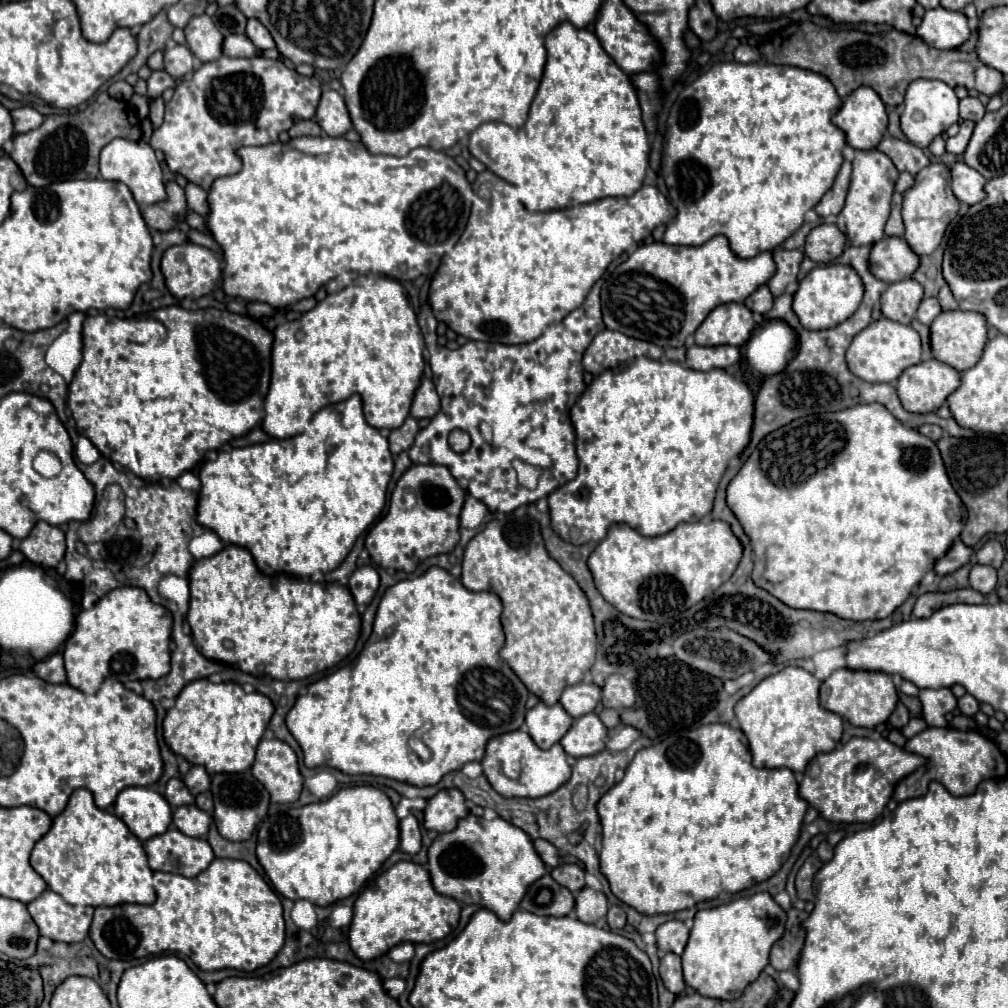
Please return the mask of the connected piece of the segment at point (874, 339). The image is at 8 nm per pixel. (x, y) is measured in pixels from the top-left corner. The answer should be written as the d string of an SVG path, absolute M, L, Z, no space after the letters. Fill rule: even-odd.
M880 318L858 332L846 352L848 370L866 382L896 382L904 368L920 362L920 336L912 326Z

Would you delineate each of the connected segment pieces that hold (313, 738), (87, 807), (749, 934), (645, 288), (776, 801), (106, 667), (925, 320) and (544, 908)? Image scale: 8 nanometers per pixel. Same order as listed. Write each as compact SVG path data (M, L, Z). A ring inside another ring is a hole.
M432 566L428 568L422 576L416 578L408 578L408 580L400 580L394 586L390 586L386 590L386 594L380 600L380 606L376 610L374 616L374 626L372 626L372 634L370 640L364 644L362 652L348 662L344 668L312 682L306 688L306 694L300 694L296 704L292 706L292 710L286 716L286 724L288 730L292 732L292 736L298 740L302 754L304 754L304 764L308 768L316 768L316 766L330 766L336 768L344 774L372 774L372 776L384 776L384 778L392 778L398 782L408 782L414 786L432 786L438 784L440 778L452 770L460 770L466 762L472 760L482 760L484 756L484 746L492 736L504 734L504 732L512 732L518 730L524 724L524 714L526 714L526 698L528 698L528 690L526 686L518 680L518 676L510 670L510 666L500 658L498 650L504 646L504 632L502 632L502 624L500 624L500 612L502 612L502 602L496 594L492 592L470 592L462 586L462 582L454 576L450 576L444 568L440 566ZM412 736L416 736L430 748L432 758L428 762L422 762L410 748L408 748L408 740Z
M84 788L74 790L66 810L52 820L50 830L36 842L30 864L46 880L48 888L68 904L118 906L152 904L156 900L142 842L120 818L100 810Z
M758 892L718 908L698 910L690 940L682 952L684 982L708 998L728 1000L740 996L740 992L744 992L744 988L768 966L770 948L784 934L780 916L786 916L786 912L768 892Z
M714 236L702 246L644 244L626 262L618 264L604 282L602 318L606 328L616 328L626 336L648 340L662 348L678 348L716 306L744 302L746 296L772 278L774 270L770 252L760 252L748 260L738 258L724 236Z
M706 724L696 730L686 732L678 738L668 738L656 746L644 748L636 752L634 760L626 768L626 776L622 782L614 784L596 804L596 810L600 814L602 824L602 850L600 850L600 872L606 876L612 894L622 900L624 904L636 908L638 912L644 912L646 916L656 914L670 914L680 912L686 908L694 908L698 902L710 900L718 896L720 892L736 894L740 890L746 890L758 882L768 880L772 874L780 870L780 866L788 860L792 846L796 844L802 828L804 812L808 810L808 804L798 796L798 784L794 780L794 774L788 768L782 770L768 770L768 768L756 768L752 766L752 754L748 748L748 740L742 730L732 728L728 724Z
M116 588L102 596L90 610L82 610L76 616L76 626L70 638L64 644L64 668L68 676L68 684L84 694L98 692L100 684L106 678L116 678L118 682L126 684L132 680L146 680L146 678L162 678L170 672L170 628L172 616L166 608L154 604L142 588Z
M924 298L916 310L916 318L922 322L922 324L930 324L938 314L942 312L940 304L938 304L938 298Z
M550 874L530 884L520 908L540 916L568 916L574 910L574 896L568 888L556 884Z

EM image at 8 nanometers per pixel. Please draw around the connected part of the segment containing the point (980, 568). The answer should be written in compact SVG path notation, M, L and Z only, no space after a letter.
M974 562L972 570L970 570L970 586L984 596L990 594L996 586L996 568Z

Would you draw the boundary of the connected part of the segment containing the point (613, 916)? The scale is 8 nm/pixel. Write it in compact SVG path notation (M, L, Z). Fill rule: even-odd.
M610 906L608 914L606 914L606 922L612 930L620 930L626 924L626 914L618 906Z

